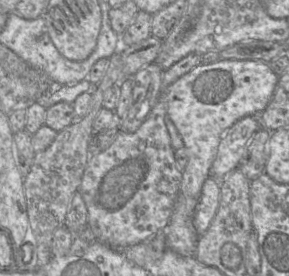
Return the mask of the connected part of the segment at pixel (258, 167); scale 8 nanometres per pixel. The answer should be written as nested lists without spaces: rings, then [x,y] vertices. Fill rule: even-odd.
[[[260,128],[249,141],[238,170],[250,181],[265,173],[267,146],[271,132]]]

